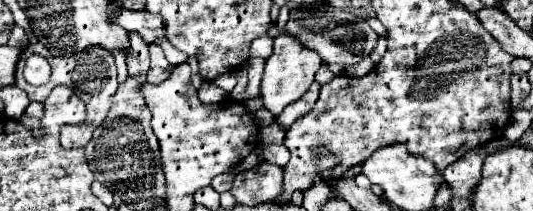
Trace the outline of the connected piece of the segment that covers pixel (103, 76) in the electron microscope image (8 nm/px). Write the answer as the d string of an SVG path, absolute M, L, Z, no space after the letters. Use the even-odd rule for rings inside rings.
M29 44L23 54L21 54L21 60L17 64L17 86L21 90L25 90L29 94L31 100L35 102L43 102L51 90L57 86L57 84L69 84L73 90L77 90L79 98L89 104L89 112L91 114L97 114L97 120L89 118L87 122L91 124L91 130L97 128L101 124L101 120L105 118L105 114L109 112L109 106L111 106L111 96L117 92L117 68L115 68L115 58L105 52L103 48L89 48L89 50L83 50L83 52L77 52L73 56L65 56L65 58L55 58L55 56L49 56L47 50L41 46L41 44ZM31 54L43 54L49 62L51 62L51 68L53 68L53 74L51 74L51 82L49 84L43 84L43 86L31 86L23 80L23 66L25 66L25 56L31 56Z

